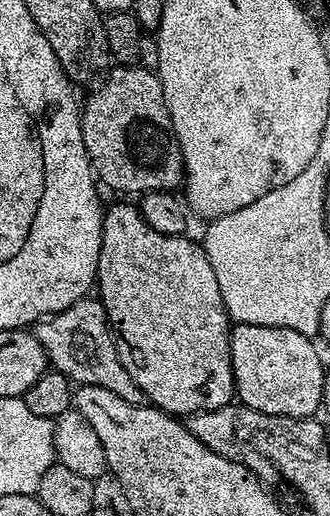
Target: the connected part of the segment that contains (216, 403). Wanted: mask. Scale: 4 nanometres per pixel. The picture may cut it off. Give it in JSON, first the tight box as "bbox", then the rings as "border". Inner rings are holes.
{"bbox":[95,203,234,418],"border":[[[110,203],[103,212],[105,221],[101,231],[95,292],[109,316],[109,326],[117,339],[117,353],[123,366],[127,366],[127,374],[135,378],[137,388],[143,390],[152,407],[178,418],[219,410],[234,403],[229,345],[231,321],[204,247],[198,241],[196,244],[189,240],[188,235],[168,236],[159,234],[159,230],[151,230],[151,226],[141,218],[140,207],[133,205],[132,208],[121,203]]]}

